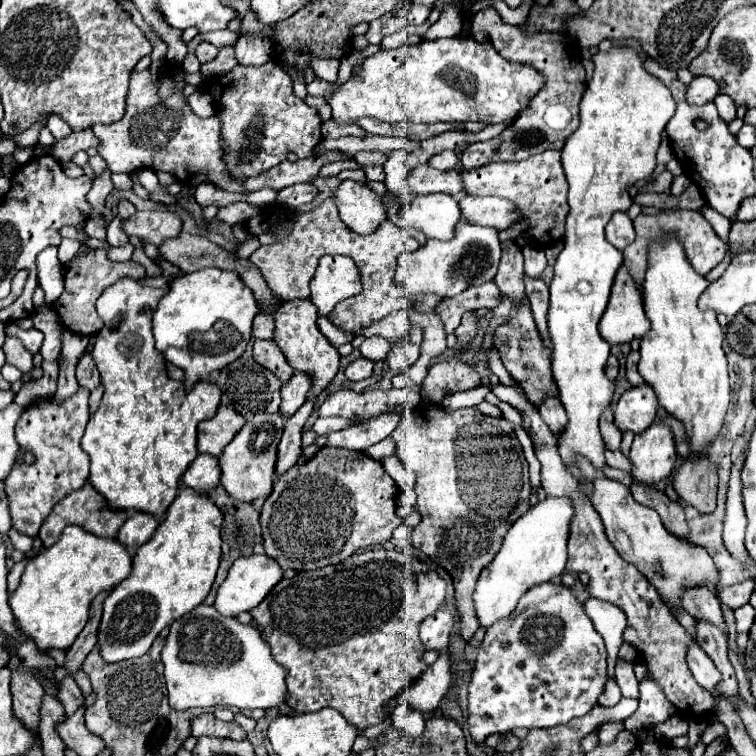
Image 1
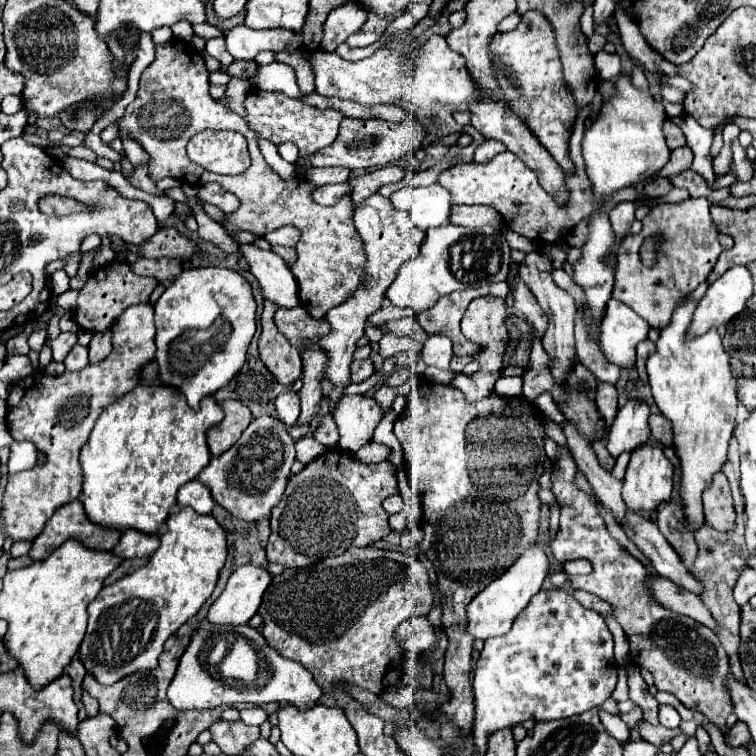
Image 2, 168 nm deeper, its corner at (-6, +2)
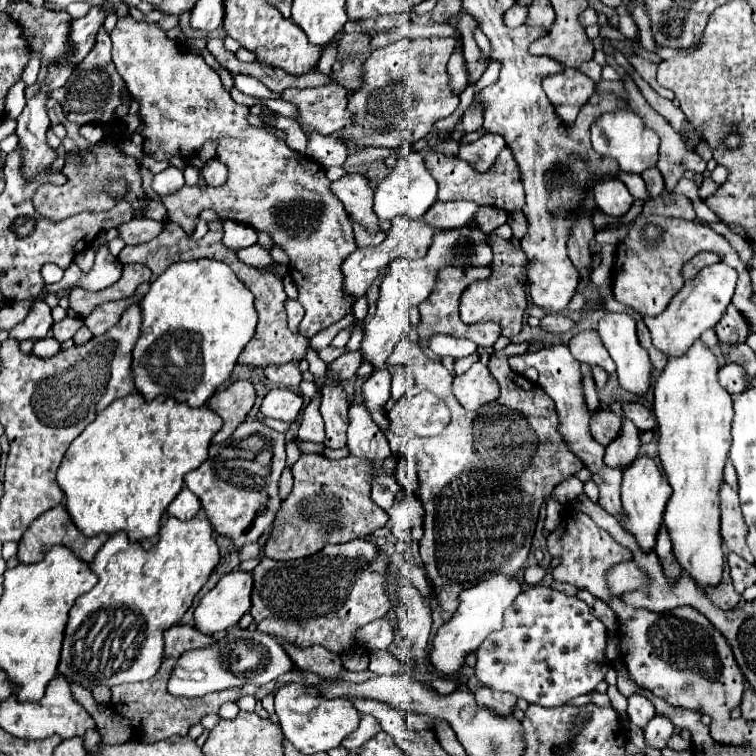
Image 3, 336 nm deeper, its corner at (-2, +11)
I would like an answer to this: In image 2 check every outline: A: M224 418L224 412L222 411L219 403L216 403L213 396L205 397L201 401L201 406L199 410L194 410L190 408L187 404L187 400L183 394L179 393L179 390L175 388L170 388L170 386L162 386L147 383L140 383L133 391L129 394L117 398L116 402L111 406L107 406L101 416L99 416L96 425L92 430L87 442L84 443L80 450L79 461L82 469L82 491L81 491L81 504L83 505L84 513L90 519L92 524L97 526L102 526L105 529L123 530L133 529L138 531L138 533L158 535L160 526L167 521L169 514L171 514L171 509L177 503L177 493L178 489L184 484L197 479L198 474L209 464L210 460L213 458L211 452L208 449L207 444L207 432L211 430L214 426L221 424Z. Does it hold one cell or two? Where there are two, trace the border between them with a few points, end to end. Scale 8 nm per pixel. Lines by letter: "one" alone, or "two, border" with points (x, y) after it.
A: one

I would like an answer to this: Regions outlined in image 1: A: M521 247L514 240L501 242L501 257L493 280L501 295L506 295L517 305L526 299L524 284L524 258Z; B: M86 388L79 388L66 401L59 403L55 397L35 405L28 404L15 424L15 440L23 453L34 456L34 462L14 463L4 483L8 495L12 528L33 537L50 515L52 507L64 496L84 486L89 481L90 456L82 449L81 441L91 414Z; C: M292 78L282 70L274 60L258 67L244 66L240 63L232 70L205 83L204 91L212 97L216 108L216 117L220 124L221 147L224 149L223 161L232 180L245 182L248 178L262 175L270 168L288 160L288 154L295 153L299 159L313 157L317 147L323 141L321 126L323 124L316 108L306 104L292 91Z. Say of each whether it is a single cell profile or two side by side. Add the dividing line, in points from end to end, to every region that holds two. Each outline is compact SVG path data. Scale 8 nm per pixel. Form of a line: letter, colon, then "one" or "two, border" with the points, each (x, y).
A: one
B: one
C: one

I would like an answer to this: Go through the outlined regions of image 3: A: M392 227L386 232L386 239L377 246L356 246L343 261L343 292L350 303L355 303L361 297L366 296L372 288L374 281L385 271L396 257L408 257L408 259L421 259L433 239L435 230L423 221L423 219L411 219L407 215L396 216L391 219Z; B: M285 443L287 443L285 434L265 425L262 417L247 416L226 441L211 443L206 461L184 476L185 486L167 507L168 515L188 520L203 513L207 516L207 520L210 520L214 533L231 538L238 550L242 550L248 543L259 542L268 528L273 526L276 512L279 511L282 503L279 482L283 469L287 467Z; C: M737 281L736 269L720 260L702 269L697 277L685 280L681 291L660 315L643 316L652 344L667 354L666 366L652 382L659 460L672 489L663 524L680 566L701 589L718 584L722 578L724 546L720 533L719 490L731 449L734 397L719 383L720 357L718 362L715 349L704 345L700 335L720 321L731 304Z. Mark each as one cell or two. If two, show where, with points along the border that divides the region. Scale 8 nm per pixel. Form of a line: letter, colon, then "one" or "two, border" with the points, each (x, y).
A: one
B: two, border (184, 487), (197, 498), (202, 512)
C: two, border (699, 338), (683, 354), (677, 356), (667, 355)

